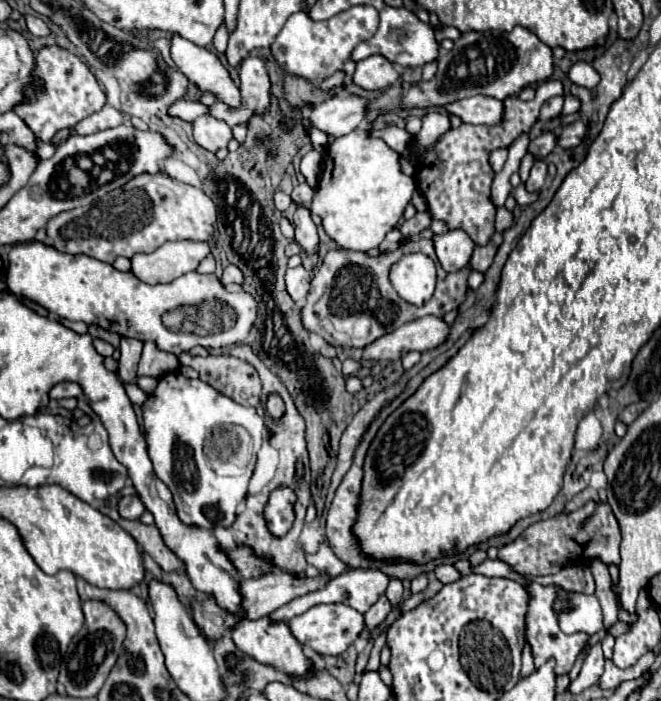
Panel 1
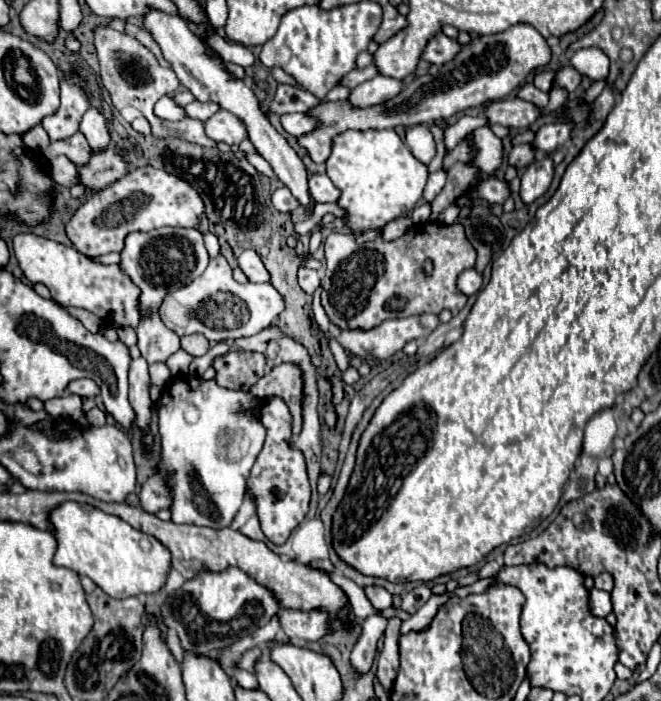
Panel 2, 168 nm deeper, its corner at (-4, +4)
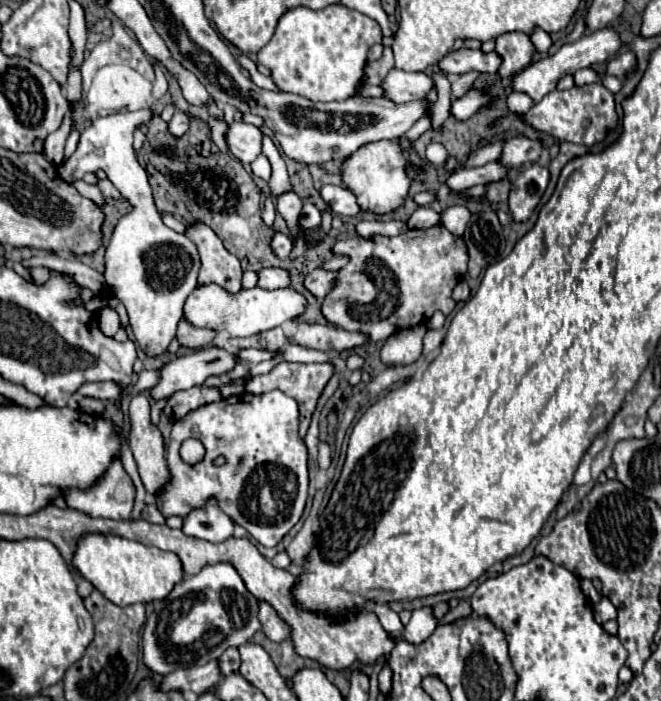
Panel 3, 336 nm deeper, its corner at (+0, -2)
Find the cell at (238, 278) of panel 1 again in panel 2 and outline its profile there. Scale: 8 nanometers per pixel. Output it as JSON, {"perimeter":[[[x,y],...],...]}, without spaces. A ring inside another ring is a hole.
{"perimeter":[[[245,250],[241,256],[239,256],[239,266],[241,270],[245,272],[245,276],[251,280],[251,282],[269,282],[271,280],[271,274],[267,272],[267,268],[263,266],[261,258],[257,256],[255,250]]]}

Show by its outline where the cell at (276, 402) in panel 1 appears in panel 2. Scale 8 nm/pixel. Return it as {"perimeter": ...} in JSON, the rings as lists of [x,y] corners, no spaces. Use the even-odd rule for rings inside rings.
{"perimeter":[[[285,362],[279,364],[263,378],[259,378],[251,390],[249,390],[257,400],[265,400],[271,396],[281,396],[285,398],[291,414],[293,414],[293,436],[299,436],[301,426],[303,426],[303,414],[301,414],[301,402],[303,402],[303,372],[299,364]]]}

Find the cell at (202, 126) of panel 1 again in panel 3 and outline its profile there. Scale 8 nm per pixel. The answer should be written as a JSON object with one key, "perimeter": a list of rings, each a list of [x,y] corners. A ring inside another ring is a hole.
{"perimeter":[[[233,122],[225,132],[225,142],[235,158],[243,164],[251,164],[261,154],[261,136],[263,132],[253,124]]]}

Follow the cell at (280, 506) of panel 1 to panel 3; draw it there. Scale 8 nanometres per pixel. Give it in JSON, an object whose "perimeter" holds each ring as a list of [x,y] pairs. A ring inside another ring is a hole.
{"perimeter":[[[267,392],[261,396],[253,394],[241,394],[241,396],[229,396],[221,402],[205,404],[197,410],[191,410],[183,420],[173,424],[171,430],[171,442],[167,448],[167,468],[169,468],[169,484],[161,488],[161,492],[155,494],[155,504],[161,508],[161,514],[165,518],[169,516],[187,516],[193,508],[199,508],[205,504],[209,496],[215,496],[219,500],[219,506],[225,514],[231,516],[233,522],[241,524],[259,544],[263,546],[277,546],[303,514],[305,500],[307,500],[307,448],[303,440],[299,438],[299,410],[297,402],[279,392]],[[195,438],[205,446],[205,456],[197,464],[183,462],[179,448],[185,440]],[[225,456],[225,466],[213,466],[213,458]],[[269,484],[269,492],[261,492]]]}

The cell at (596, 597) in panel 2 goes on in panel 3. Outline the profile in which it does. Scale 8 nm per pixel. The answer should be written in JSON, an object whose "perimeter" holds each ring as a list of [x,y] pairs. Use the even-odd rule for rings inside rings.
{"perimeter":[[[603,596],[603,598],[593,606],[593,616],[595,616],[595,620],[597,620],[599,624],[605,624],[607,620],[613,620],[613,618],[617,616],[617,610],[615,610],[615,606],[611,604],[611,600]]]}

